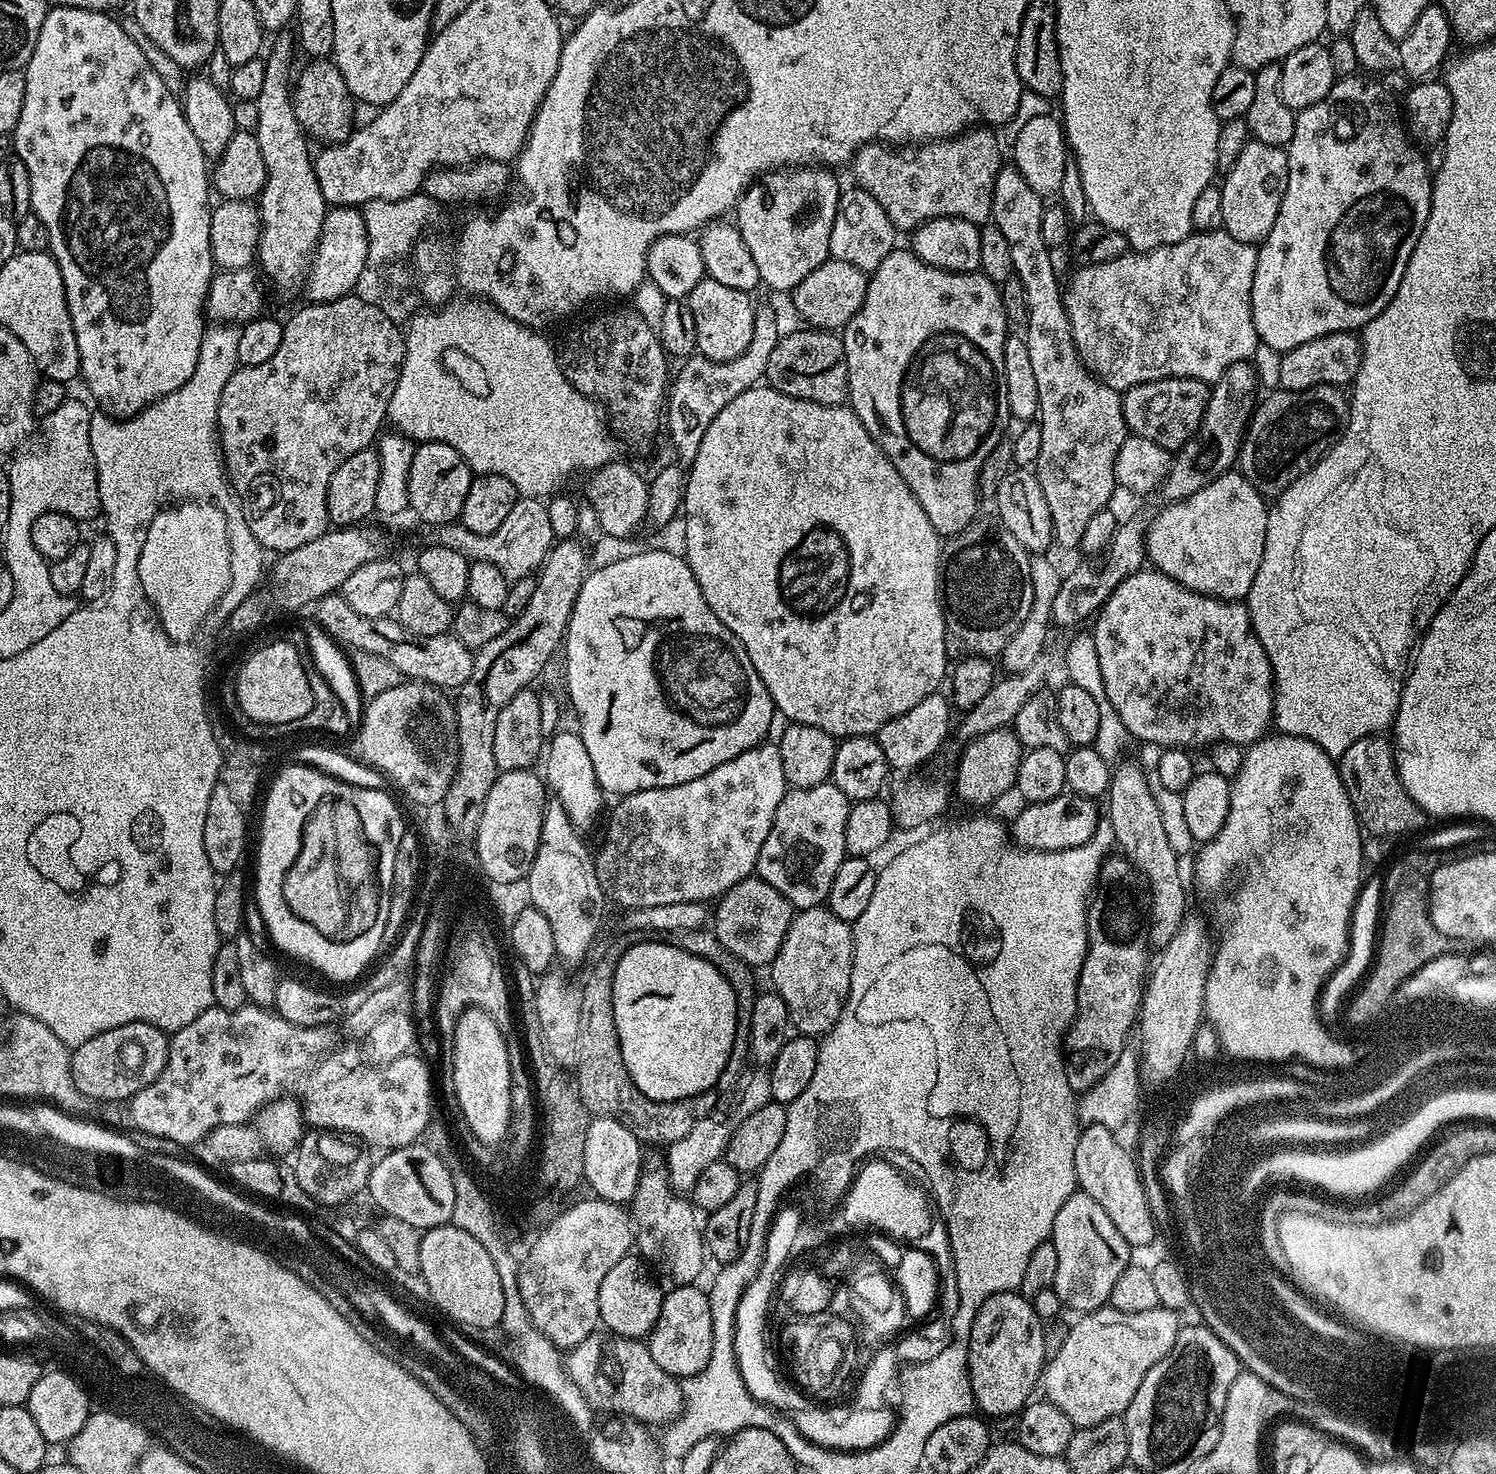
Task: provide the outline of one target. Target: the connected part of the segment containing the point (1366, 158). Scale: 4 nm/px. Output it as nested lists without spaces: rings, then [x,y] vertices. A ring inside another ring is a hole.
[[[1360,74],[1337,79],[1336,85],[1332,87],[1330,94],[1326,94],[1326,98],[1322,98],[1322,102],[1314,102],[1314,106],[1303,109],[1297,115],[1294,138],[1286,145],[1288,154],[1286,194],[1282,198],[1278,218],[1274,218],[1274,226],[1270,226],[1270,234],[1259,245],[1256,253],[1252,317],[1259,343],[1263,347],[1265,344],[1266,347],[1273,348],[1276,354],[1283,354],[1294,346],[1302,346],[1302,342],[1310,342],[1326,334],[1363,329],[1374,317],[1382,314],[1384,307],[1394,299],[1402,282],[1402,274],[1410,262],[1410,254],[1418,238],[1422,238],[1422,226],[1426,226],[1426,218],[1430,218],[1433,173],[1428,170],[1425,153],[1423,151],[1420,153],[1419,150],[1421,151],[1410,139],[1402,123],[1402,112],[1398,107],[1397,97],[1390,95],[1375,79],[1365,78]]]

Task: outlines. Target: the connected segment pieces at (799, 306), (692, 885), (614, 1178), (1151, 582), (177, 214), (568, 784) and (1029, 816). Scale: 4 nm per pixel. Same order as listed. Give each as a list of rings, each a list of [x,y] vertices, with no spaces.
[[[831,258],[821,262],[798,286],[792,289],[790,299],[796,312],[805,321],[807,327],[821,330],[840,330],[858,314],[866,298],[869,273],[858,270],[858,266],[850,266],[850,262],[838,262]]]
[[[765,742],[755,744],[750,750],[738,754],[738,758],[730,758],[730,762],[722,762],[714,770],[702,774],[702,778],[694,778],[690,782],[682,782],[678,786],[665,788],[651,788],[641,792],[632,792],[630,795],[617,799],[616,809],[608,820],[608,833],[604,836],[604,845],[600,853],[595,853],[596,873],[598,882],[602,886],[605,897],[616,904],[621,904],[621,909],[645,908],[646,906],[666,906],[678,902],[712,902],[730,890],[735,883],[751,877],[756,871],[758,854],[762,850],[762,842],[766,842],[766,834],[770,834],[770,826],[774,822],[774,810],[778,810],[778,802],[782,802],[786,791],[786,781],[782,770],[782,754],[779,743]]]
[[[597,1116],[589,1119],[588,1128],[584,1131],[584,1175],[583,1183],[592,1187],[591,1195],[606,1202],[614,1202],[621,1206],[627,1205],[640,1181],[640,1174],[644,1170],[646,1156],[643,1156],[640,1140],[627,1128],[621,1120],[615,1120],[609,1116]]]
[[[1141,570],[1130,574],[1121,584],[1110,594],[1099,612],[1094,617],[1096,625],[1090,628],[1095,649],[1098,652],[1099,669],[1102,672],[1102,683],[1105,686],[1106,698],[1110,700],[1110,705],[1114,706],[1117,716],[1121,718],[1122,724],[1132,738],[1137,741],[1145,740],[1148,744],[1160,744],[1161,749],[1182,748],[1193,750],[1192,748],[1204,748],[1214,746],[1218,742],[1230,742],[1247,746],[1256,743],[1257,740],[1264,739],[1269,735],[1274,724],[1272,715],[1272,697],[1274,695],[1274,685],[1272,683],[1272,667],[1270,658],[1266,658],[1266,650],[1262,650],[1262,642],[1252,629],[1252,619],[1248,613],[1247,603],[1229,602],[1219,600],[1213,596],[1203,596],[1178,582],[1174,582],[1166,574],[1155,570]]]
[[[49,7],[34,46],[34,54],[23,69],[26,82],[26,102],[22,102],[22,115],[18,126],[10,133],[14,155],[26,162],[30,170],[30,198],[32,211],[50,230],[48,247],[62,274],[66,290],[66,302],[74,326],[74,338],[78,342],[80,376],[88,392],[101,404],[109,416],[127,418],[149,408],[161,396],[186,386],[194,366],[198,366],[198,350],[206,331],[206,301],[208,287],[214,275],[210,250],[210,218],[213,205],[208,204],[210,192],[210,164],[190,130],[190,122],[184,117],[184,105],[177,93],[166,90],[162,78],[152,69],[138,43],[123,29],[121,21],[107,11],[94,12],[91,8]]]
[[[579,731],[560,732],[553,740],[551,737],[542,756],[543,764],[543,779],[555,800],[562,802],[562,810],[566,810],[570,822],[574,822],[574,826],[581,830],[594,827],[604,808],[606,793],[594,774],[594,762],[590,762],[590,754],[586,754]]]
[[[1065,794],[1058,798],[1050,798],[1050,802],[1024,804],[1017,814],[1016,821],[1010,824],[1010,836],[1019,847],[1029,848],[1035,852],[1057,852],[1070,850],[1074,846],[1082,846],[1090,842],[1098,822],[1102,819],[1102,808],[1090,796],[1074,796]]]

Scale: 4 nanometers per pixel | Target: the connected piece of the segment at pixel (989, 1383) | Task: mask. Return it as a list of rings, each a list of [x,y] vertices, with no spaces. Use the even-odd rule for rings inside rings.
[[[1019,1291],[999,1292],[990,1298],[986,1298],[986,1302],[982,1302],[982,1306],[978,1310],[970,1330],[968,1377],[970,1378],[972,1397],[976,1400],[976,1408],[985,1417],[1015,1417],[1020,1409],[1029,1403],[1030,1397],[1033,1395],[1031,1392],[1035,1388],[1037,1391],[1046,1363],[1046,1352],[1044,1356],[1044,1328],[1046,1328],[1045,1321],[1040,1320],[1038,1314],[1034,1314],[1031,1299],[1021,1296]]]

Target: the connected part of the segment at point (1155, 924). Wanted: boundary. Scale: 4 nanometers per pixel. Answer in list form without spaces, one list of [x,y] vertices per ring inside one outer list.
[[[1117,763],[1112,768],[1112,780],[1106,793],[1106,819],[1114,830],[1115,847],[1144,877],[1150,897],[1148,943],[1153,949],[1163,950],[1174,938],[1174,934],[1178,934],[1189,911],[1188,896],[1184,893],[1184,880],[1180,877],[1182,860],[1177,856],[1174,846],[1170,846],[1170,838],[1166,838],[1162,810],[1158,810],[1158,802],[1154,802],[1154,794],[1150,794],[1149,773],[1143,772],[1136,764],[1124,763]]]

